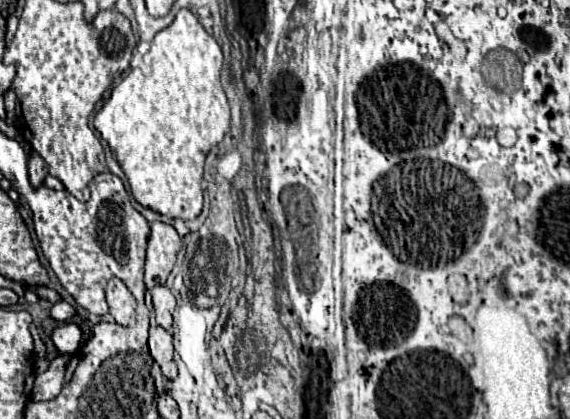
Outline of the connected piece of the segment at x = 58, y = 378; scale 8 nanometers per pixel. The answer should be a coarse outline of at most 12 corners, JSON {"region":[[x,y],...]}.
{"region":[[58,354],[36,376],[34,400],[56,398],[70,356]]}

